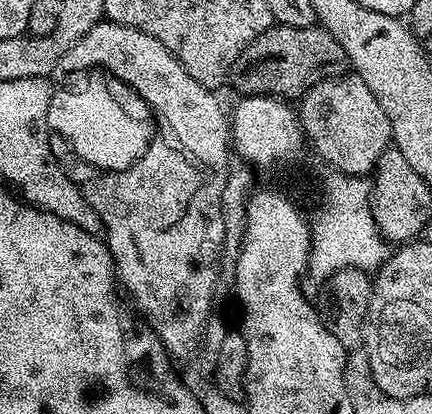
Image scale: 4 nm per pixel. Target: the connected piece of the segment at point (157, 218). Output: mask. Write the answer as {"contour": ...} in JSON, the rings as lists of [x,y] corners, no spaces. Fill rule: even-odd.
{"contour":[[[98,23],[94,30],[82,34],[82,38],[62,54],[61,73],[87,68],[113,68],[118,78],[130,84],[157,116],[156,137],[144,157],[121,172],[97,175],[97,180],[86,188],[86,195],[104,223],[103,239],[114,246],[116,274],[123,291],[132,295],[135,311],[147,321],[168,349],[169,356],[188,356],[197,351],[202,329],[210,318],[208,310],[216,292],[215,260],[226,245],[224,187],[228,185],[230,168],[229,113],[226,108],[224,112],[217,93],[194,82],[178,58],[170,54],[158,38],[150,38],[150,34],[142,34],[142,30],[134,30],[125,24]]]}

